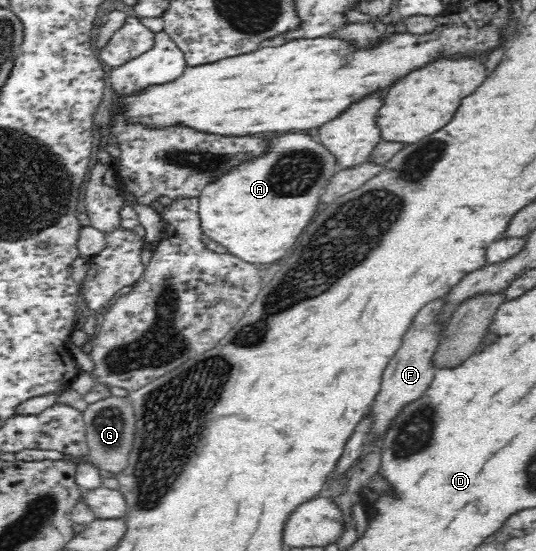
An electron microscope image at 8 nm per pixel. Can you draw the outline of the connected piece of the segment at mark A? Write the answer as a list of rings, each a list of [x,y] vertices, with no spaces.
[[[287,134],[275,138],[275,154],[267,158],[259,158],[259,162],[251,162],[251,166],[243,166],[243,170],[235,170],[235,174],[227,174],[223,182],[215,182],[215,186],[203,188],[198,196],[200,229],[227,252],[243,262],[263,266],[281,260],[297,242],[297,236],[313,218],[315,206],[320,202],[321,190],[331,178],[337,178],[341,172],[335,158],[328,150],[312,137],[303,134]]]

